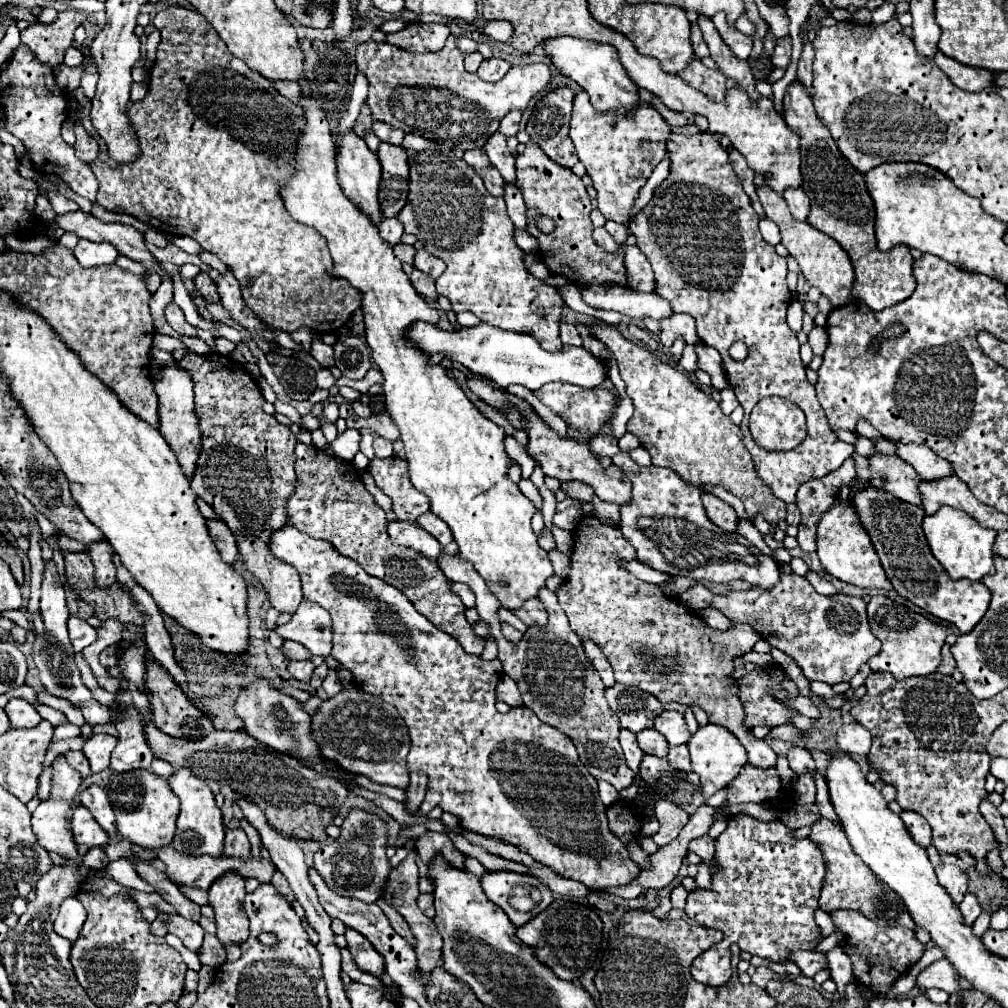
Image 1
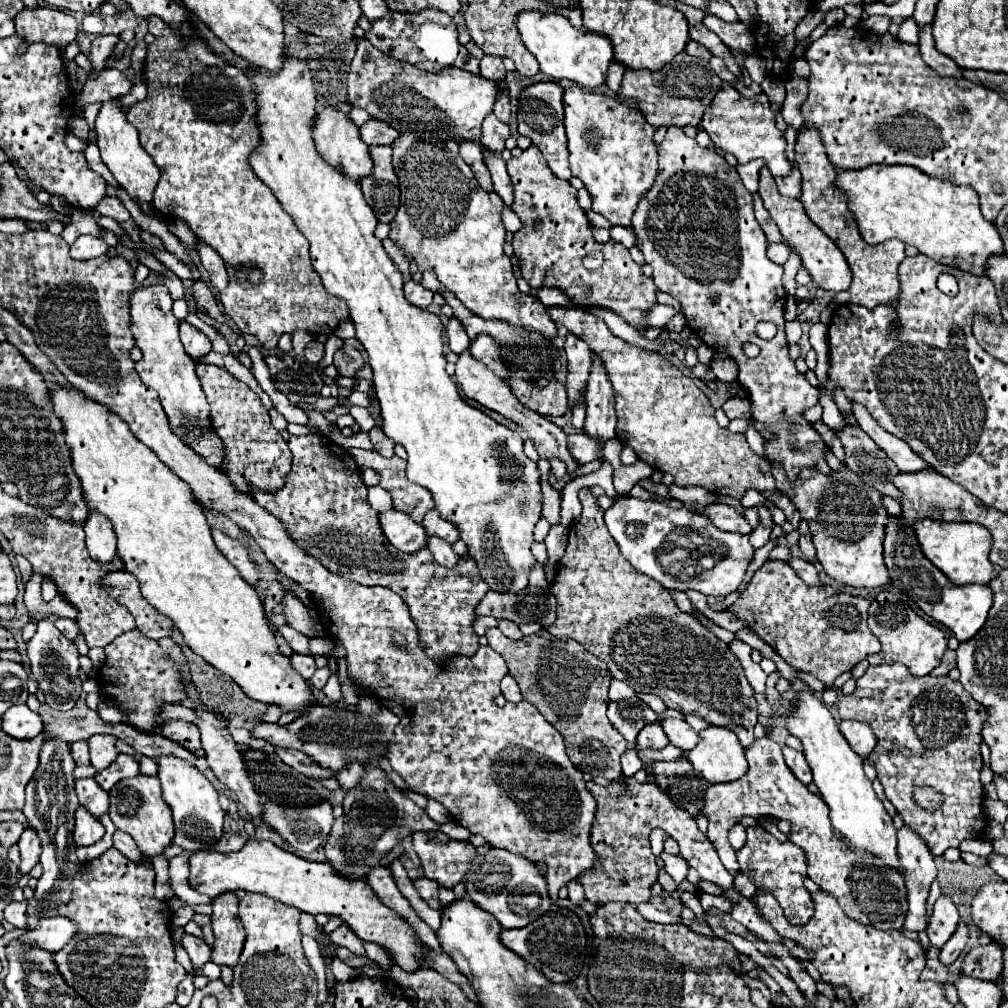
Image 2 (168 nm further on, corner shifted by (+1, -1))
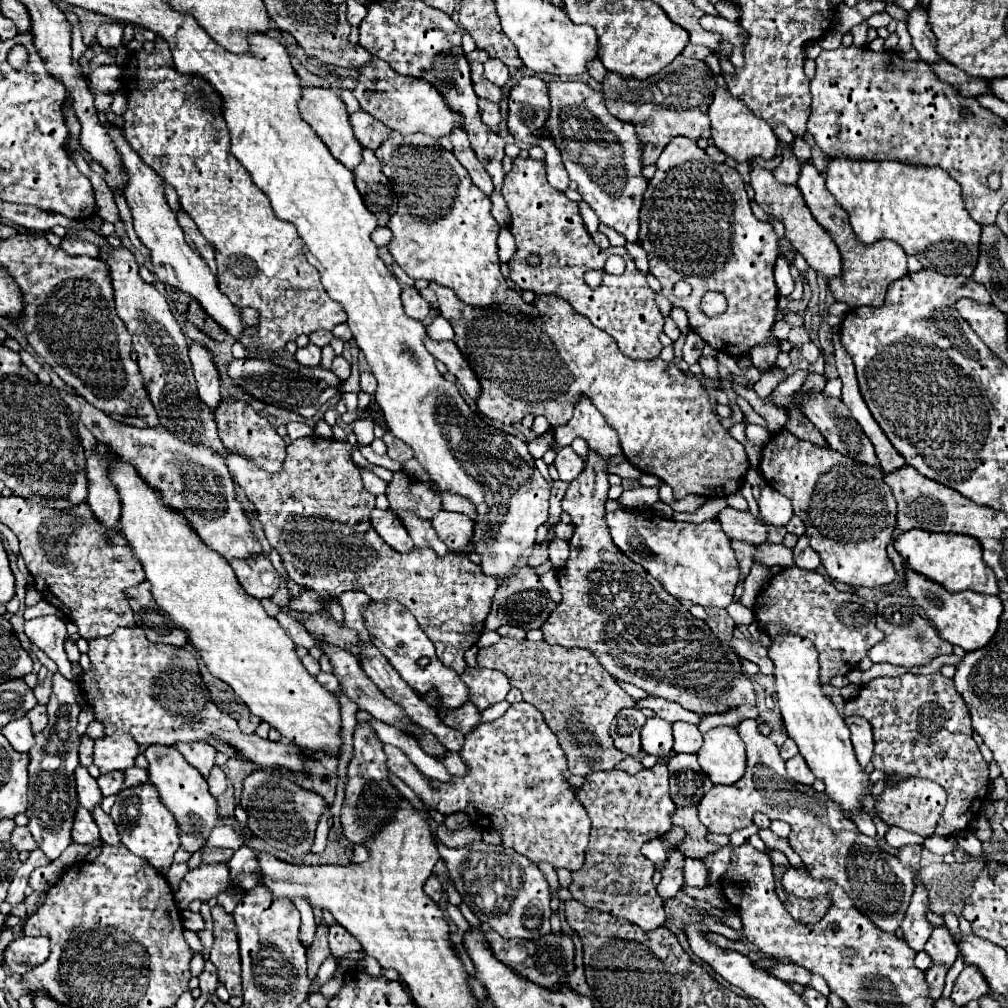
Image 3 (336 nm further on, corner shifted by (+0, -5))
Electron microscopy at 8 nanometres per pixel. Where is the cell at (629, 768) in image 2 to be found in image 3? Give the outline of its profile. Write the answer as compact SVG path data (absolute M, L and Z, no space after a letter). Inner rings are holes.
M624 758L616 768L624 770L624 772L628 772L628 774L638 774L644 766L642 766L640 760L636 760L636 758Z

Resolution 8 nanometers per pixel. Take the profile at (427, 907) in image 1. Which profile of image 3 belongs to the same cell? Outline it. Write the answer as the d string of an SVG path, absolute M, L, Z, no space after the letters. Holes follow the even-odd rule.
M430 876L430 878L428 878L428 882L424 884L424 892L426 892L434 902L440 902L440 898L442 898L442 884L438 882L436 876Z

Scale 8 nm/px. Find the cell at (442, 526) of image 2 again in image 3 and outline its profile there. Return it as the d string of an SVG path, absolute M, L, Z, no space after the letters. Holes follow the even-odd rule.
M442 510L432 518L432 526L448 550L452 550L452 546L466 546L472 536L472 520L460 512Z

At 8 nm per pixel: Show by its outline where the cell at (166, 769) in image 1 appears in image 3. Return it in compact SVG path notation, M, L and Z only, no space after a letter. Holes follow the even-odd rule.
M138 766L128 768L124 774L126 774L126 784L124 786L138 786L138 784L148 782L148 772L144 768L138 768Z

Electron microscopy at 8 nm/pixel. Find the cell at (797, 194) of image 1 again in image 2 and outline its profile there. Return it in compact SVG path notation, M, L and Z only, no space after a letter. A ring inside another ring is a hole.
M797 166L791 168L791 174L775 178L775 182L777 182L779 192L783 196L789 196L789 198L799 198L801 196L801 174L799 174Z

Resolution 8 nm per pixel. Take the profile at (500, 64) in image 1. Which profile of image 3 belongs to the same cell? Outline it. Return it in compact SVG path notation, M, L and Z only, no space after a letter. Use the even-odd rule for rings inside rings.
M488 60L488 62L484 62L484 74L496 86L506 86L510 82L508 66L504 62L500 62L500 60Z

